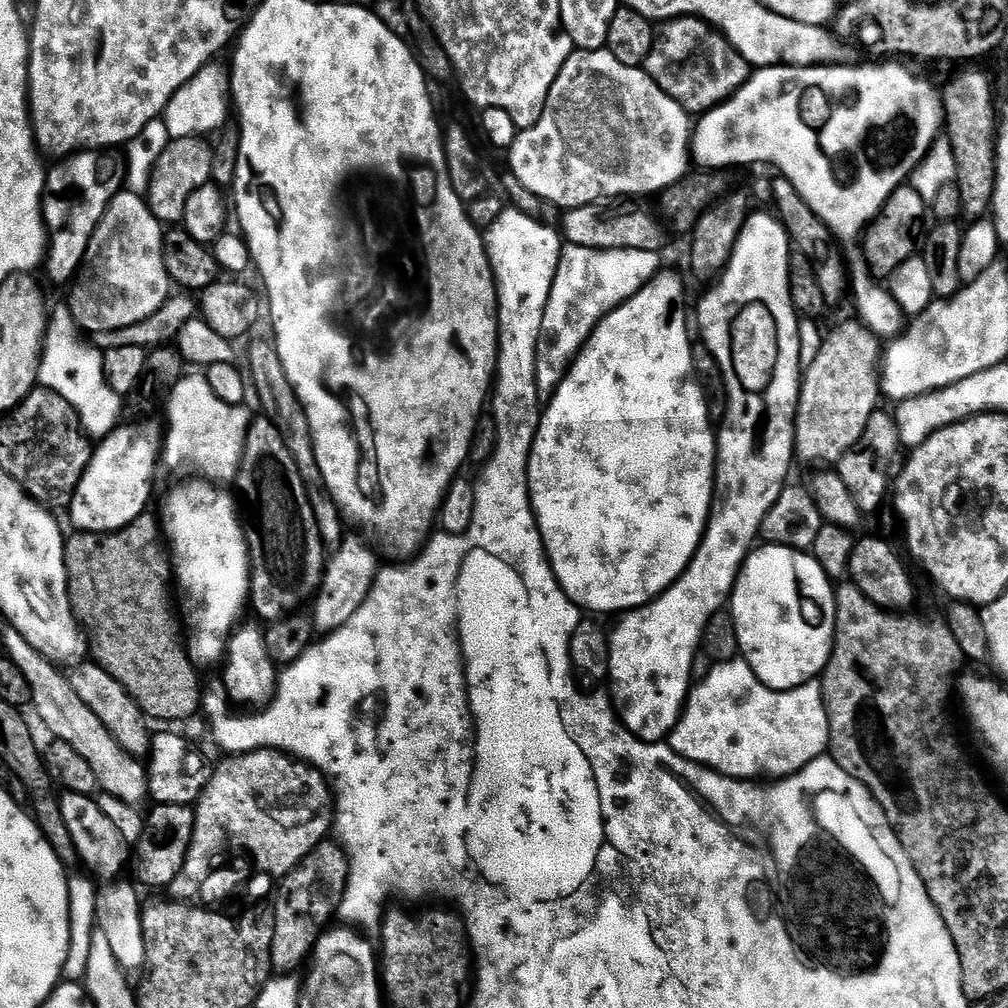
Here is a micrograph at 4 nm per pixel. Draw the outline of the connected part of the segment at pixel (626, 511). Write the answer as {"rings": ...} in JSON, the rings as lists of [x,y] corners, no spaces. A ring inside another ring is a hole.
{"rings":[[[666,272],[653,276],[645,288],[638,290],[638,294],[634,294],[625,304],[614,309],[592,332],[592,337],[585,342],[579,356],[572,361],[567,376],[558,385],[556,403],[552,404],[547,420],[544,420],[543,428],[540,430],[539,443],[536,443],[536,456],[540,456],[542,464],[548,466],[546,470],[552,470],[554,474],[564,474],[556,476],[556,480],[562,478],[564,488],[568,488],[568,496],[572,490],[572,500],[568,500],[568,504],[578,502],[578,510],[572,510],[572,518],[580,518],[578,534],[584,538],[584,530],[588,530],[590,536],[591,551],[574,552],[576,556],[570,558],[570,562],[560,562],[560,587],[563,588],[563,593],[571,593],[577,601],[591,605],[594,609],[626,608],[631,604],[639,604],[642,600],[654,600],[663,594],[688,569],[689,562],[700,549],[700,542],[712,510],[713,484],[716,481],[714,424],[712,420],[704,424],[704,416],[710,412],[709,397],[701,381],[697,377],[696,380],[692,377],[692,340],[688,337],[690,316],[689,313],[687,316],[683,312],[684,280],[672,272]]]}

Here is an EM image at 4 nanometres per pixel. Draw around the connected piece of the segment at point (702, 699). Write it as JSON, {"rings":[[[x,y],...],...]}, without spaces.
{"rings":[[[739,654],[728,658],[728,668],[712,664],[708,677],[693,687],[685,702],[685,710],[677,723],[675,739],[667,742],[690,764],[713,768],[735,780],[783,778],[800,772],[812,760],[825,755],[830,740],[816,740],[816,748],[808,748],[804,756],[760,756],[760,724],[756,724],[756,680],[748,676],[748,664]]]}

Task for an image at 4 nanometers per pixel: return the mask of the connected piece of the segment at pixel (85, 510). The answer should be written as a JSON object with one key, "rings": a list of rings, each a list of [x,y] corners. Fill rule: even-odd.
{"rings":[[[108,434],[112,438],[108,452],[91,453],[88,467],[70,496],[72,524],[80,534],[117,532],[149,511],[152,479],[156,476],[161,452],[120,452],[120,436]]]}

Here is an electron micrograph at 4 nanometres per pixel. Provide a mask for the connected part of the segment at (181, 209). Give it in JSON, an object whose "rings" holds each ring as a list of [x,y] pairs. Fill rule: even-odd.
{"rings":[[[194,137],[169,139],[166,143],[168,145],[159,149],[159,156],[151,168],[152,176],[149,178],[146,199],[149,208],[160,219],[161,224],[179,225],[186,214],[186,202],[190,202],[190,194],[210,183],[213,149],[207,142],[207,139]]]}

